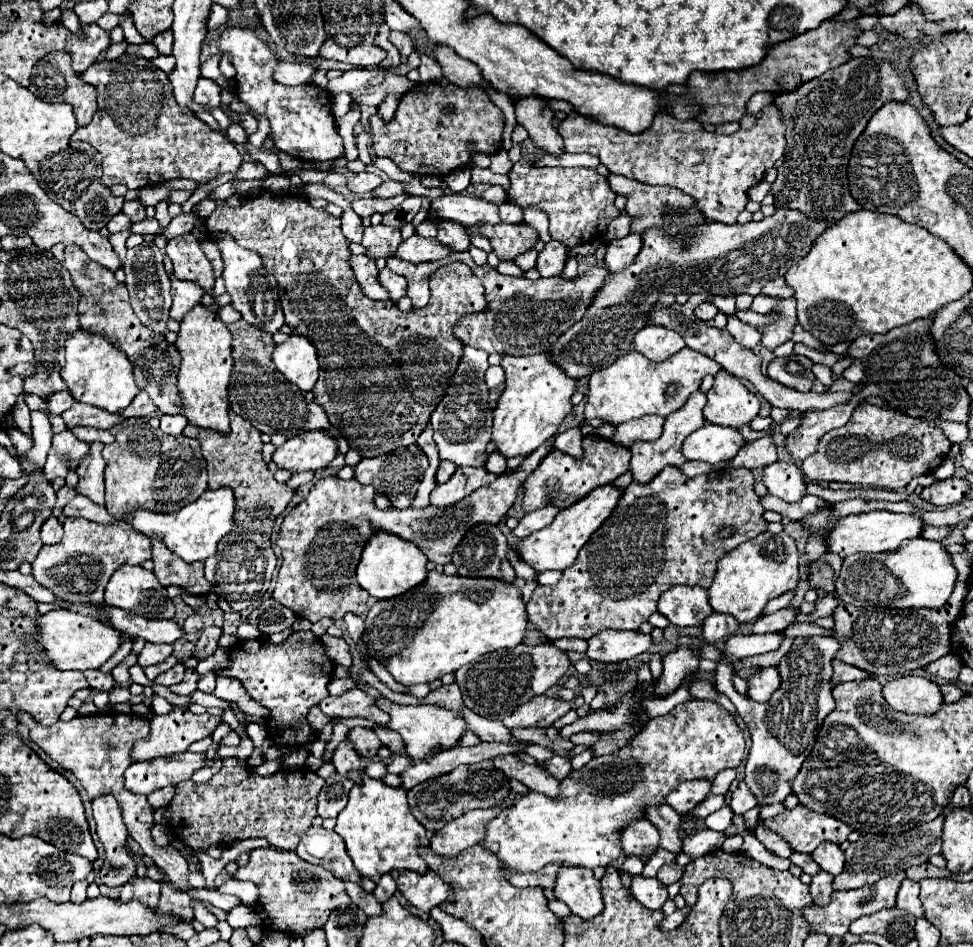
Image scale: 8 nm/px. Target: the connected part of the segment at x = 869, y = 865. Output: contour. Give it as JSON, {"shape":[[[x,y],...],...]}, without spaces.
{"shape":[[[937,816],[933,822],[927,822],[919,828],[901,834],[863,834],[857,842],[853,842],[845,850],[845,868],[839,876],[835,876],[833,890],[841,892],[841,890],[871,886],[893,872],[907,870],[911,866],[927,862],[929,856],[941,852],[941,826],[943,826],[943,816]]]}

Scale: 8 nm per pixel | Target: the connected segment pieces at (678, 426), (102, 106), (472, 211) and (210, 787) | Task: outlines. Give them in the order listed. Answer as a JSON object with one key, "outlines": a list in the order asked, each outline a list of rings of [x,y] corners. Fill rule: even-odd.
{"outlines":[[[[695,392],[695,396],[691,396],[691,400],[687,400],[685,408],[679,410],[679,412],[673,412],[671,416],[665,418],[665,428],[663,428],[663,434],[661,438],[657,438],[655,442],[637,442],[631,446],[631,474],[633,474],[633,480],[635,482],[641,482],[645,484],[647,480],[653,480],[663,466],[681,466],[687,458],[681,454],[681,444],[683,440],[695,430],[695,428],[701,428],[705,424],[705,418],[703,418],[703,408],[705,408],[705,394],[703,392]]],[[[123,54],[117,60],[101,60],[87,68],[81,78],[87,84],[97,88],[99,108],[93,120],[77,128],[73,140],[89,142],[95,150],[103,154],[103,184],[127,184],[129,188],[143,188],[161,184],[173,178],[189,178],[199,184],[205,184],[223,174],[237,174],[239,166],[243,164],[243,156],[239,148],[219,130],[211,130],[205,122],[201,122],[193,112],[191,116],[183,116],[179,108],[175,108],[175,98],[171,96],[171,82],[169,76],[155,68],[151,60],[143,56]]],[[[445,194],[437,200],[431,200],[431,216],[455,220],[465,226],[475,224],[479,220],[489,224],[499,224],[499,210],[497,204],[485,202],[479,196],[465,196],[465,194]]],[[[225,758],[223,768],[213,774],[207,784],[195,784],[193,780],[185,780],[183,784],[175,786],[175,796],[169,810],[169,834],[175,840],[181,840],[195,852],[207,852],[211,846],[229,846],[237,840],[247,838],[265,838],[277,850],[295,850],[301,836],[311,826],[311,820],[317,816],[317,794],[325,786],[325,780],[319,778],[315,772],[301,768],[301,770],[279,770],[269,776],[259,776],[239,758]]]]}

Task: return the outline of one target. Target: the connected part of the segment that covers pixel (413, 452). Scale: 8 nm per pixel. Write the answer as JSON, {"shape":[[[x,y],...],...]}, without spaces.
{"shape":[[[411,444],[411,446],[397,448],[391,454],[383,454],[383,456],[377,456],[377,458],[363,458],[355,466],[355,478],[361,484],[371,484],[379,494],[387,496],[395,508],[403,510],[403,508],[411,506],[411,502],[415,498],[415,492],[419,488],[419,482],[421,482],[425,470],[427,470],[427,466],[429,466],[429,460],[423,454],[423,450],[417,444]]]}

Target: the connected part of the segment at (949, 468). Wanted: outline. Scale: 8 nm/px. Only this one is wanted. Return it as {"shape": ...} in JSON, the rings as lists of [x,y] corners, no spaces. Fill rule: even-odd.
{"shape":[[[945,458],[943,462],[941,462],[941,466],[937,468],[937,470],[933,470],[931,474],[937,478],[937,480],[943,480],[943,478],[949,478],[949,476],[953,476],[953,472],[955,472],[955,466],[953,466],[953,458]]]}

